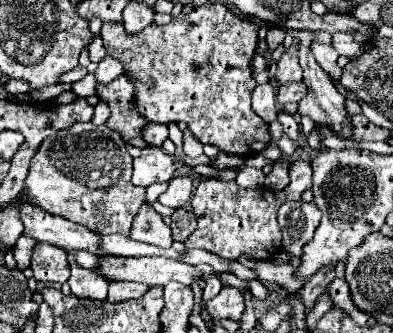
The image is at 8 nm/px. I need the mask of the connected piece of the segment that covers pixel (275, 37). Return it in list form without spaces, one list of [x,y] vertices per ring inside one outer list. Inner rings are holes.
[[[269,25],[267,27],[267,41],[269,41],[269,49],[275,51],[279,43],[283,43],[283,37],[285,37],[285,31],[277,25]]]

